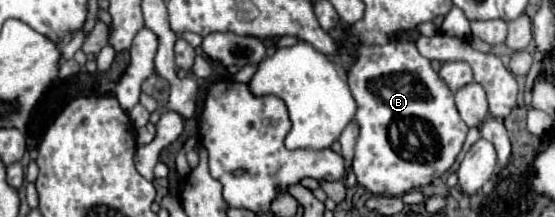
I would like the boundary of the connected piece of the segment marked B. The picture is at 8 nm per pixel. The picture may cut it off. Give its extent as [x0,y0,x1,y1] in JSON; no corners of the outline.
[348,42,468,196]

